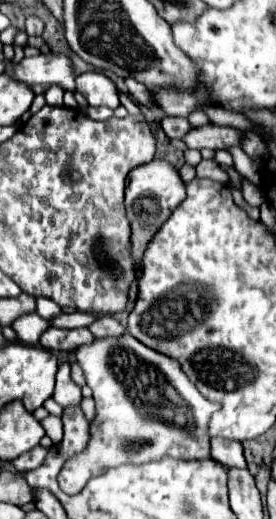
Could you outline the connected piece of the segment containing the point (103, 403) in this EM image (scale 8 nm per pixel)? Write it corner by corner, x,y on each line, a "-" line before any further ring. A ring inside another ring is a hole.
125,332
119,338
115,336
97,338
91,344
77,348
75,360
83,370
87,386
93,390
97,416
95,416
95,422
91,424
91,442
87,450
73,456
59,472
59,486
65,494
73,496
81,492
81,488
85,488
89,478
101,474
105,468
111,468
111,466
143,464
149,460
159,460
161,456
173,456
173,458
185,458
185,460
211,456
207,422
213,416
213,412
219,408
219,404
209,402
205,396
197,392
191,380
185,378
177,360
147,348
137,338
129,336
129,332

